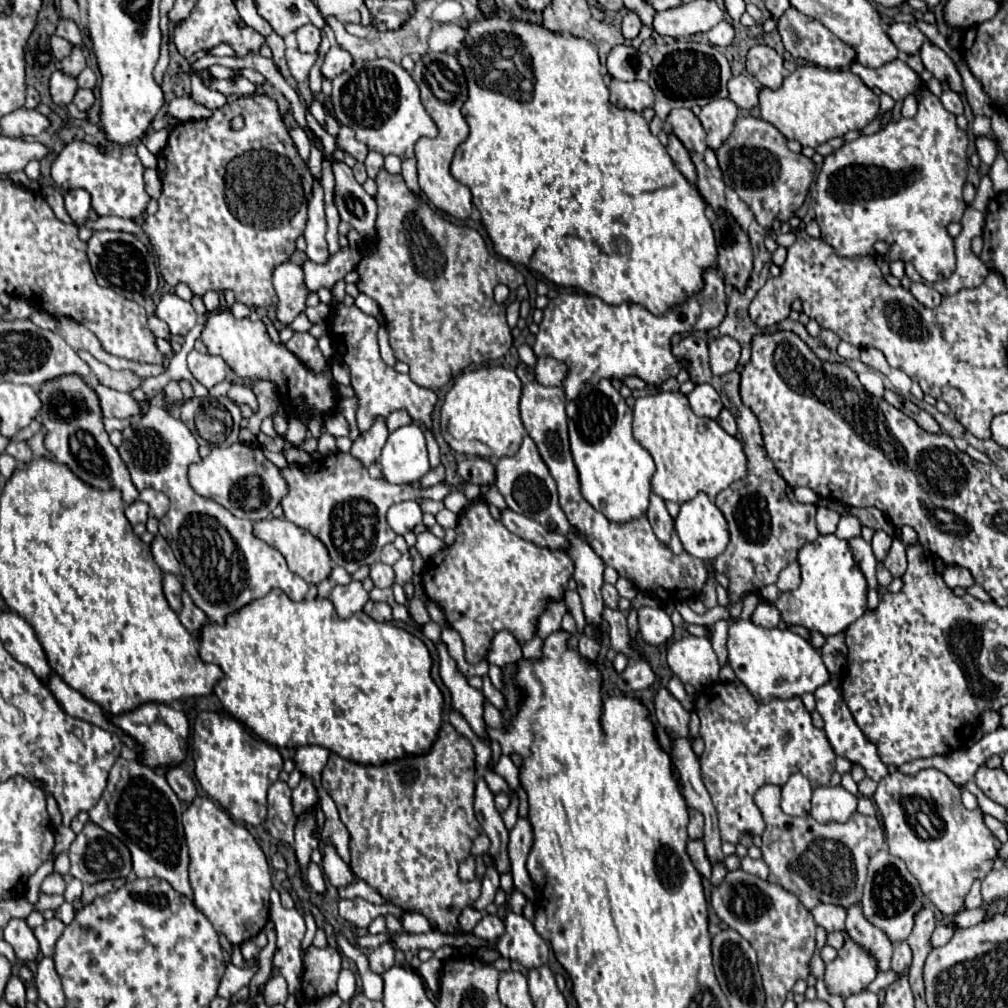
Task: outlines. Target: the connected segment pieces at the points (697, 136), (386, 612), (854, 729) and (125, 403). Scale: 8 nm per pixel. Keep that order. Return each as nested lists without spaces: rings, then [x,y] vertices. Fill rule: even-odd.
[[[679,108],[679,110],[671,112],[671,116],[667,118],[667,132],[669,132],[669,124],[671,124],[671,132],[683,142],[683,146],[689,152],[699,152],[699,154],[705,152],[705,148],[707,148],[705,130],[703,130],[699,118],[691,110]]]
[[[369,600],[363,610],[365,610],[373,620],[377,620],[377,622],[389,622],[389,620],[391,620],[391,608],[389,608],[389,604],[385,604],[385,602],[373,602],[373,600]]]
[[[831,676],[831,680],[827,684],[823,684],[821,688],[815,690],[815,702],[817,702],[817,712],[821,714],[823,722],[825,722],[825,734],[827,734],[827,740],[833,748],[833,752],[837,756],[843,756],[847,758],[849,762],[853,764],[859,764],[863,766],[863,770],[867,772],[867,776],[875,782],[879,782],[883,776],[887,776],[887,766],[881,762],[879,754],[877,754],[877,746],[861,732],[861,728],[855,724],[841,692],[839,692],[839,678],[837,676]]]
[[[89,382],[89,386],[97,394],[99,406],[101,406],[101,412],[103,412],[105,418],[107,418],[109,412],[115,418],[121,418],[121,420],[129,418],[133,414],[139,414],[139,402],[133,400],[129,394],[113,390],[113,388],[107,388],[107,386],[99,384],[99,382]]]

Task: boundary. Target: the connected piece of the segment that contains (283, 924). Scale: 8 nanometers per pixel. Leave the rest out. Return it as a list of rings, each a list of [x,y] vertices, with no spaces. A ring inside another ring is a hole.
[[[272,888],[270,892],[269,917],[275,924],[277,932],[277,950],[273,958],[273,966],[279,968],[281,976],[287,980],[289,994],[299,996],[301,988],[301,940],[305,936],[305,920],[297,908],[283,908],[280,894]]]

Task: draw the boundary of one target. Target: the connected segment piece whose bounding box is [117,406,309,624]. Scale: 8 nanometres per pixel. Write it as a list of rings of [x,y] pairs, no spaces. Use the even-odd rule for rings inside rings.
[[[151,406],[147,414],[121,430],[123,442],[117,448],[137,490],[153,488],[163,492],[171,504],[159,520],[159,534],[169,542],[181,564],[181,578],[211,622],[223,622],[227,614],[265,596],[271,588],[281,588],[291,600],[299,602],[307,594],[307,582],[287,568],[285,558],[255,538],[253,522],[235,518],[229,510],[213,500],[197,496],[187,482],[187,468],[199,462],[197,442],[187,424],[173,418],[167,410]]]

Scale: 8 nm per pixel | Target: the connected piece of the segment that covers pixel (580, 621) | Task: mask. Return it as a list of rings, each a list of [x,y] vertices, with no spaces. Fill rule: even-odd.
[[[567,590],[565,592],[565,604],[567,604],[567,610],[575,616],[577,620],[577,626],[585,626],[585,618],[583,618],[583,610],[581,610],[581,598],[575,590]]]

